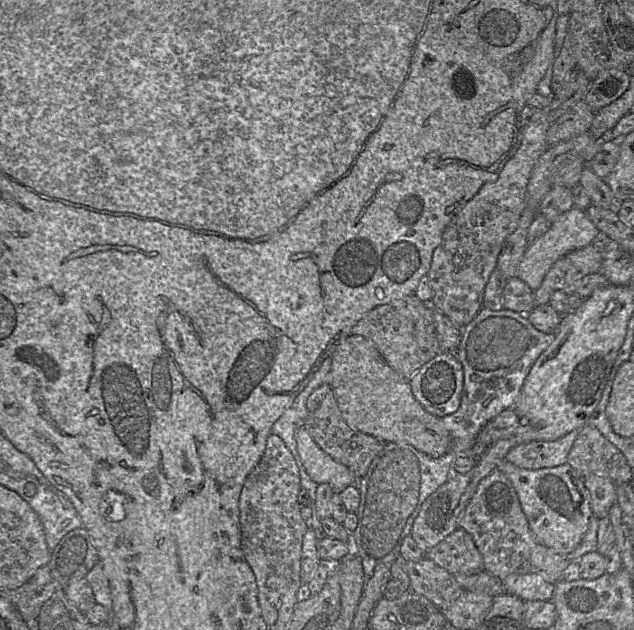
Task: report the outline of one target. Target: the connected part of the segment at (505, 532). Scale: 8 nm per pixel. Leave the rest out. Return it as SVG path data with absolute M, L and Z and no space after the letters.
M498 470L479 482L476 492L458 520L458 527L472 536L482 556L483 570L500 579L512 574L537 574L555 584L568 565L566 556L554 553L537 541L511 482Z

